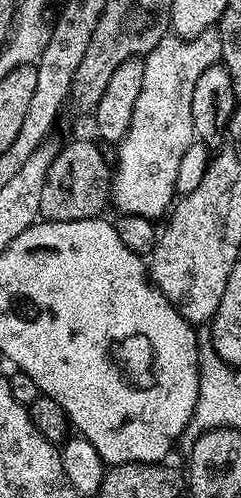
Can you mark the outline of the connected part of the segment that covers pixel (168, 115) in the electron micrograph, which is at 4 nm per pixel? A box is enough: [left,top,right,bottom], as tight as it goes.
[111,29,221,220]

